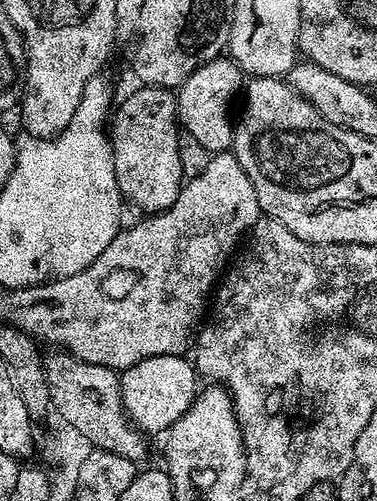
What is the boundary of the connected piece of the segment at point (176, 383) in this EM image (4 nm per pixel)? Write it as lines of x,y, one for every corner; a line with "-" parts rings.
157,355
137,362
133,367
122,370
119,382
127,416
144,434
166,434
171,425
177,423
177,419
181,419
181,415
185,415
185,411
189,411
195,402
195,394
201,388
201,381
198,380
200,378
194,364
183,355

